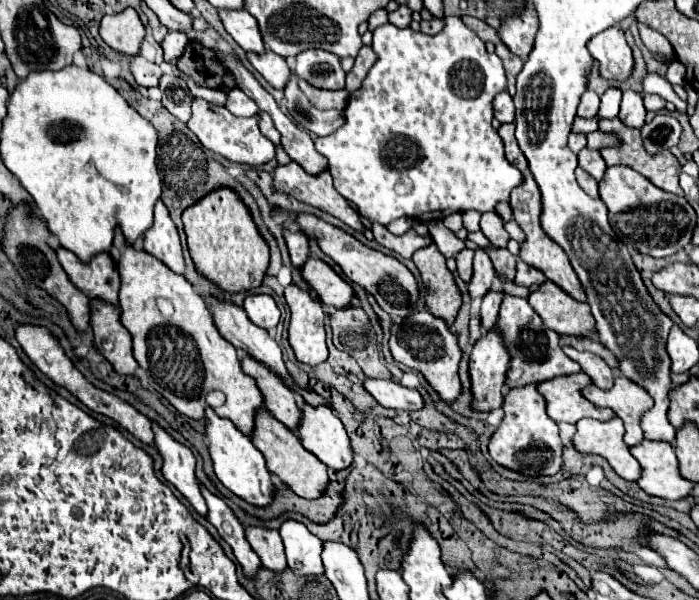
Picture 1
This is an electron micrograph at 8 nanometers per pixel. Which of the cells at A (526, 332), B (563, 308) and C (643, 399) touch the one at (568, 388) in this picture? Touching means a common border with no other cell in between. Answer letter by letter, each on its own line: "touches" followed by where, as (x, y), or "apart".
A: touches (560, 375)
B: apart
C: touches (595, 403)

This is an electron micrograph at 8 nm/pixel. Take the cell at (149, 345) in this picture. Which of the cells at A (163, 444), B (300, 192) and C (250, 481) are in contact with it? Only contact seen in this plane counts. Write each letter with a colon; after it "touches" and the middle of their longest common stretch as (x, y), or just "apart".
A: apart
B: apart
C: touches (233, 423)

